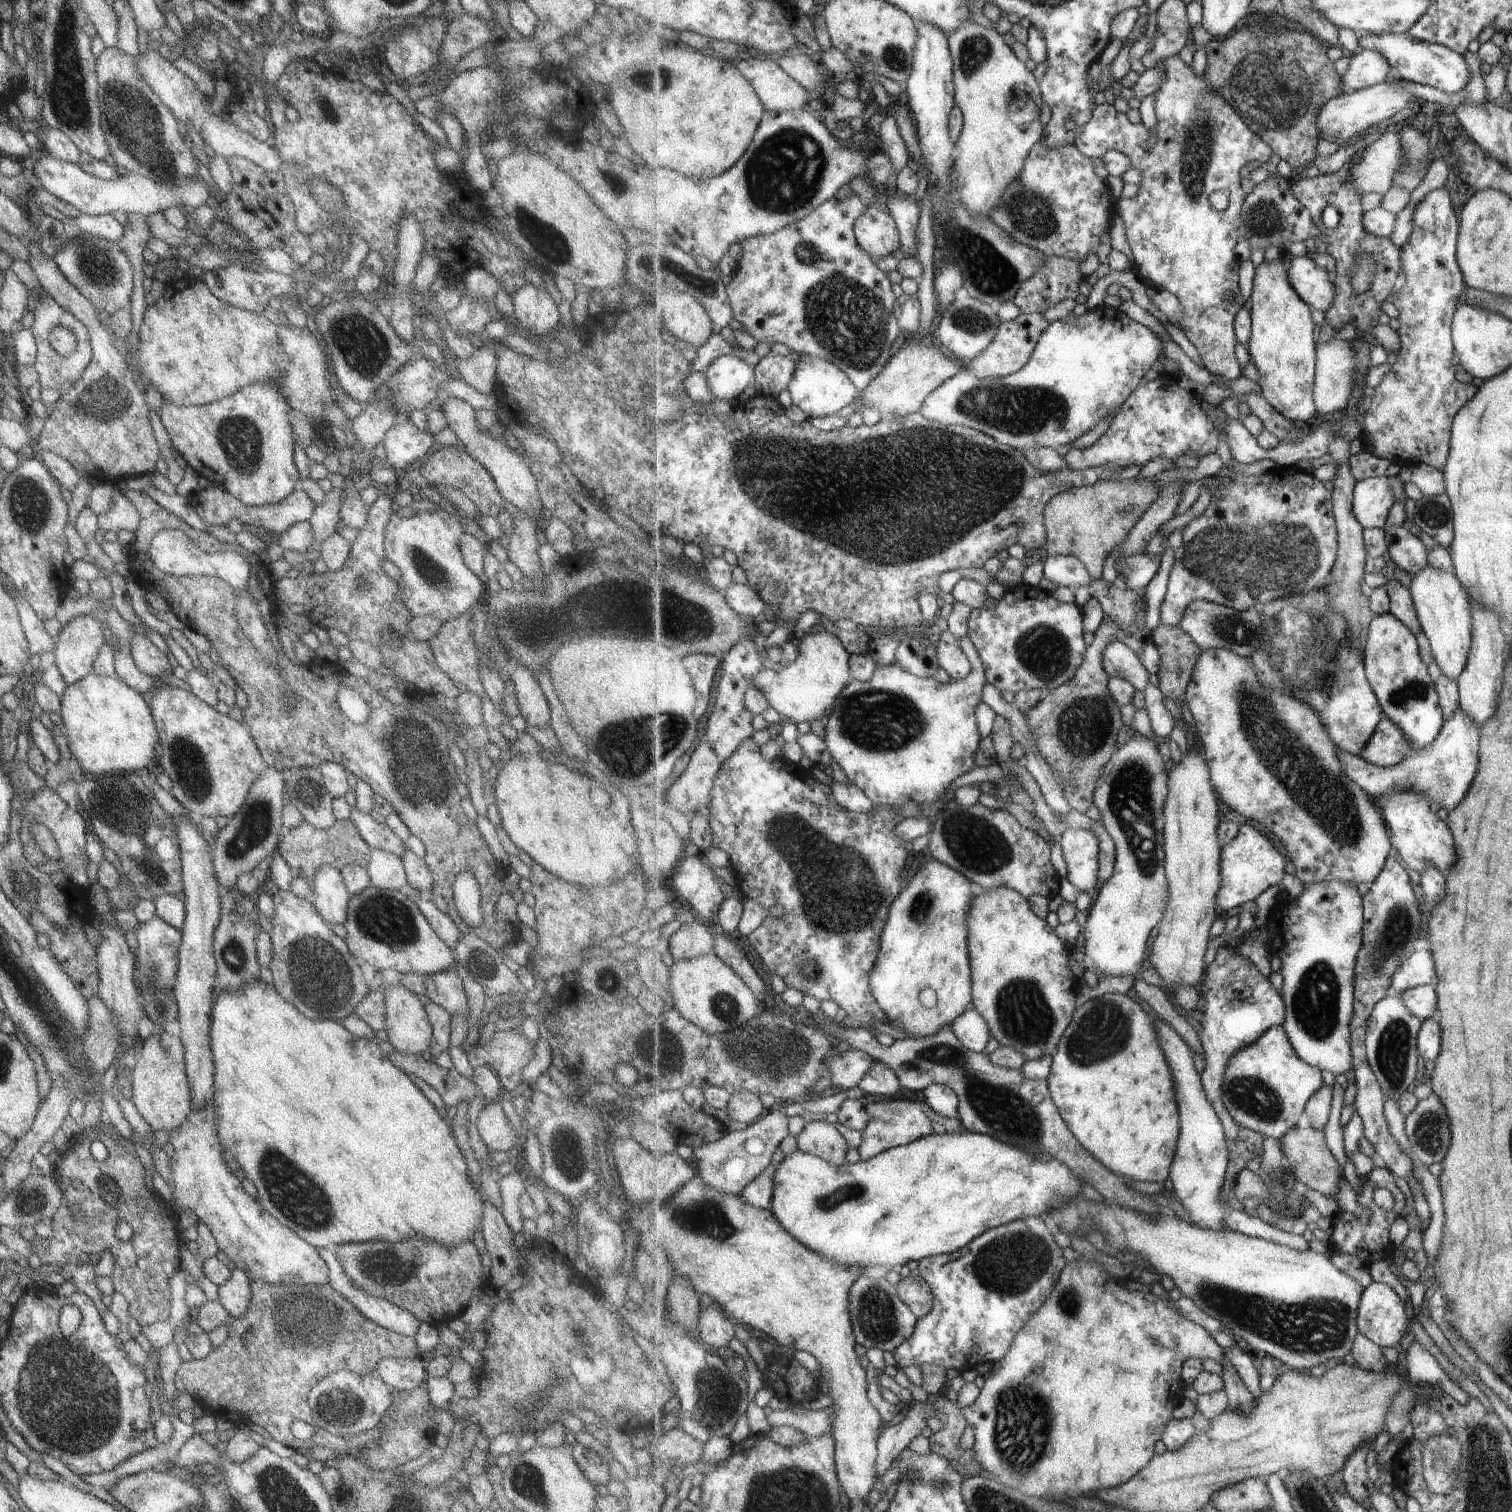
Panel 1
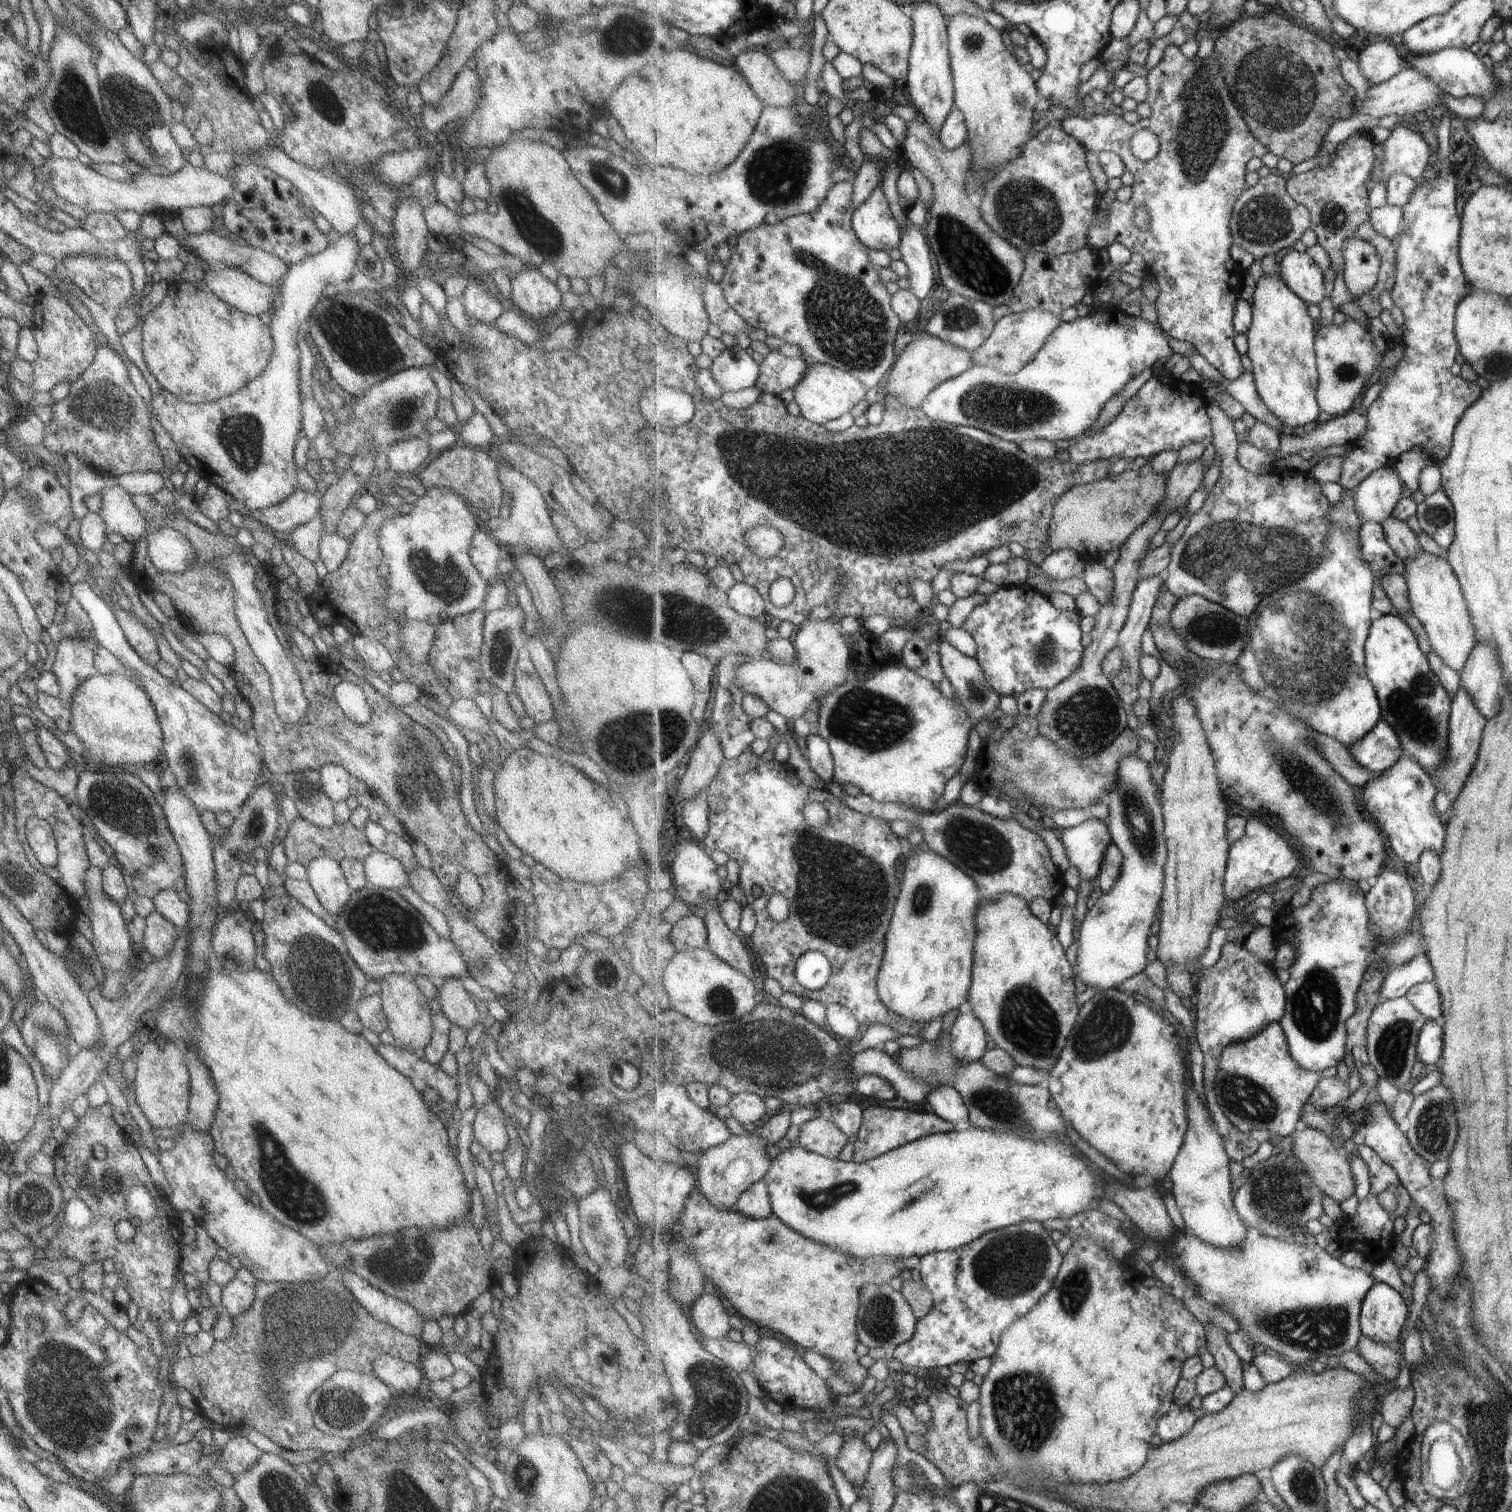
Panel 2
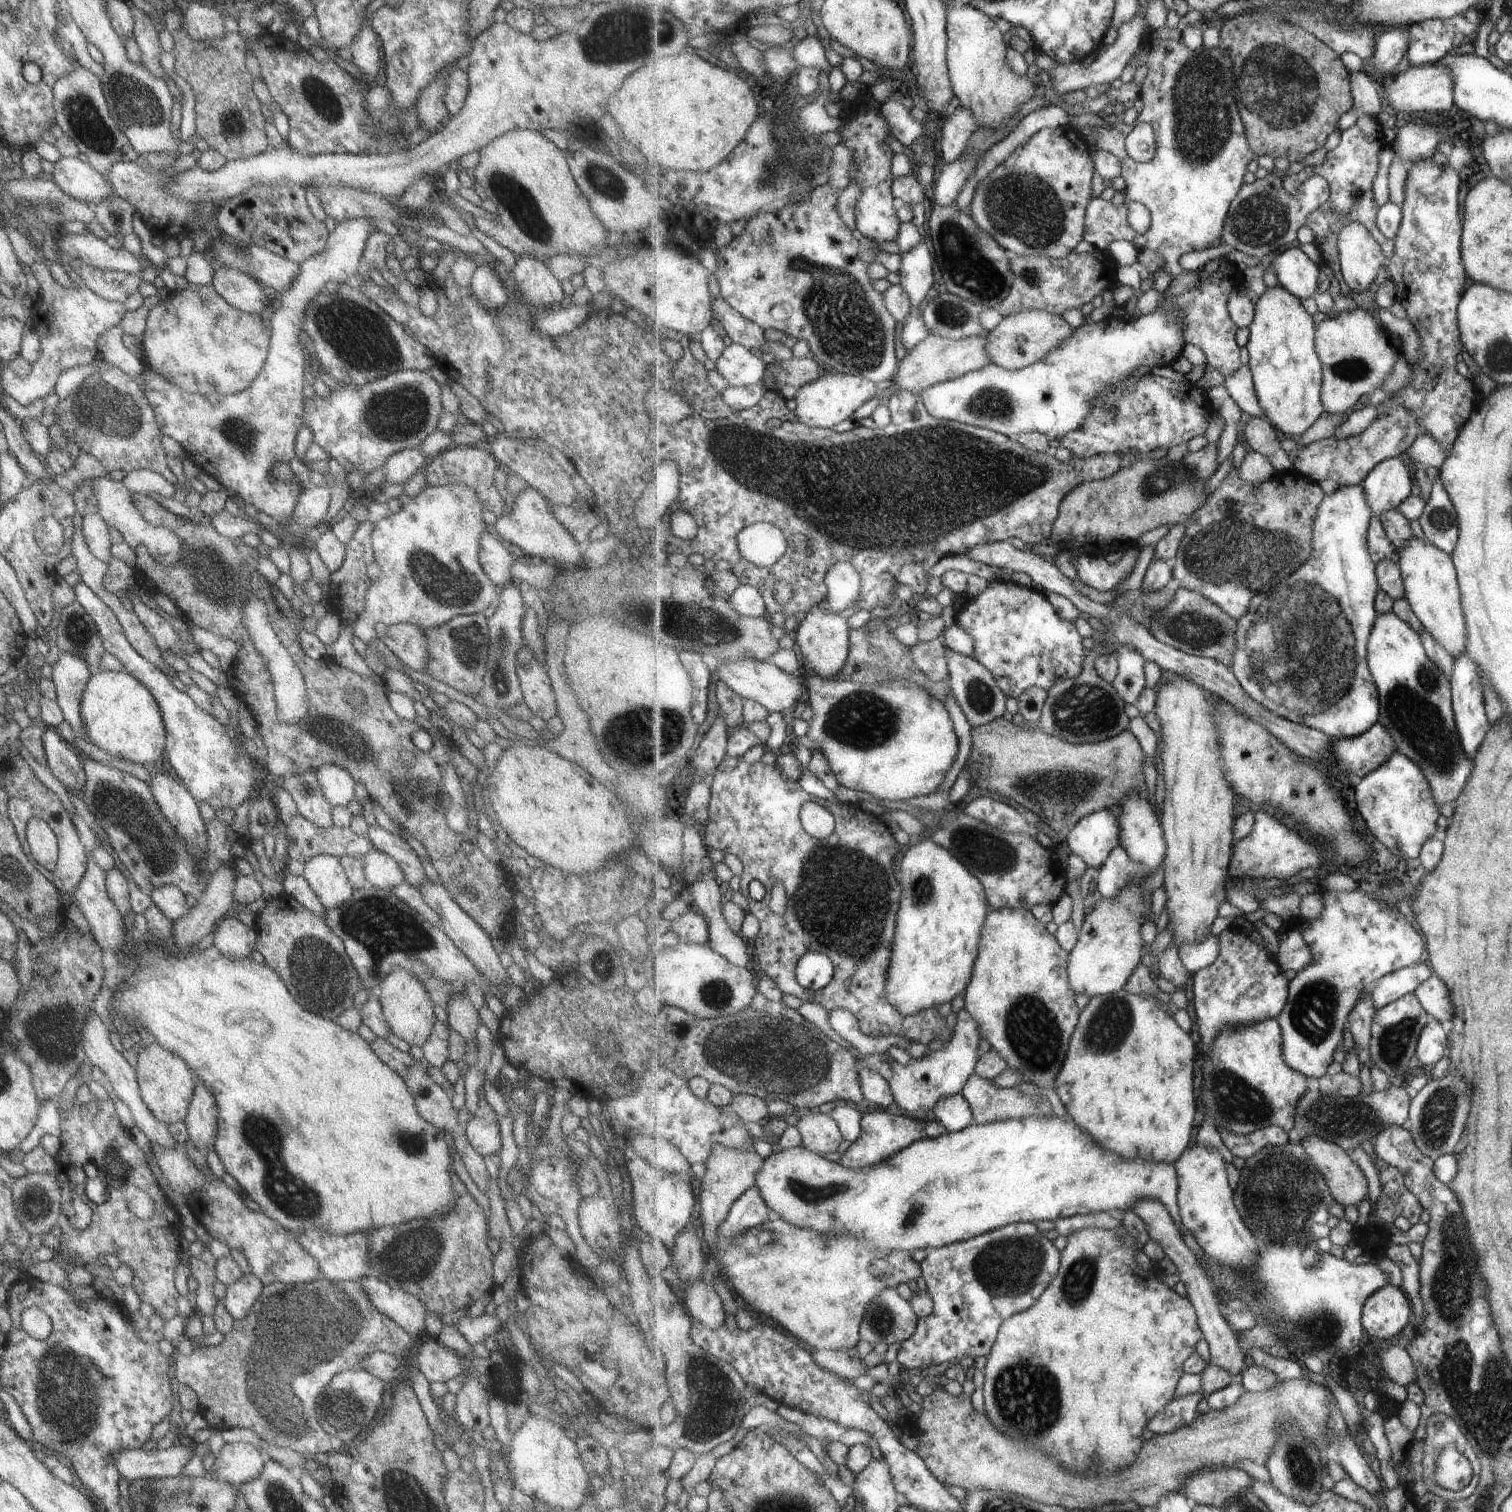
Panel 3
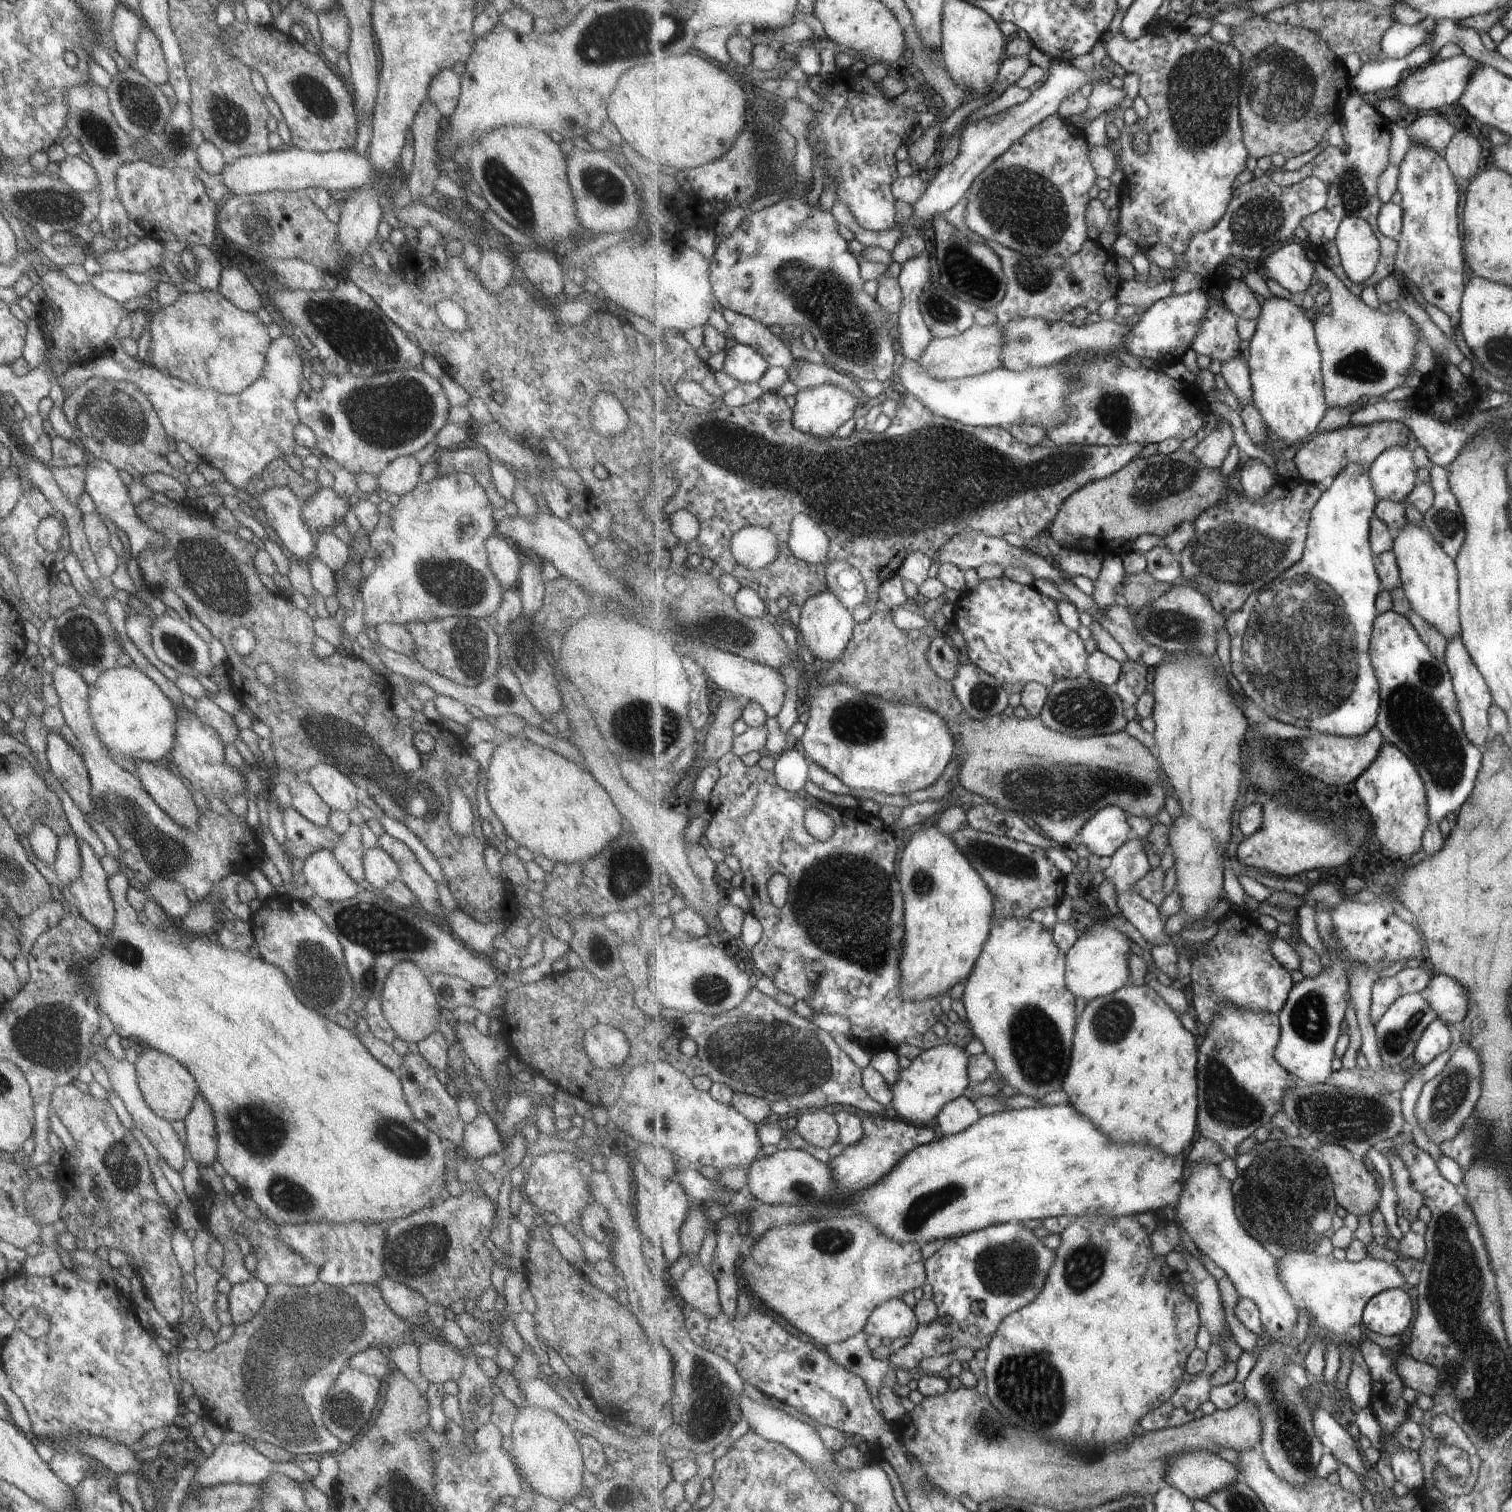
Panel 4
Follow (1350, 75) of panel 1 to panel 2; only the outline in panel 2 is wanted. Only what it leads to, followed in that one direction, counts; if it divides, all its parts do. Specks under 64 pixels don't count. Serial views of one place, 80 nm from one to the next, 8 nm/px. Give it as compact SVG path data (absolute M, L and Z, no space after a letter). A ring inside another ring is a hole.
M1387 37L1355 54L1363 76L1372 85L1392 79L1405 68L1399 42L1400 37Z

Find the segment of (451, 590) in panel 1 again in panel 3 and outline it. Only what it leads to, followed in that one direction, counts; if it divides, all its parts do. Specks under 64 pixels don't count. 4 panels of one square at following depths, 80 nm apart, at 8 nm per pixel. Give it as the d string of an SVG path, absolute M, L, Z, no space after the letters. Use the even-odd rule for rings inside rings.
M453 482L446 485L426 485L417 496L411 497L411 500L409 500L407 504L400 506L397 512L390 512L387 517L375 522L370 534L370 545L374 561L378 564L380 571L375 577L370 578L369 586L366 588L364 594L364 611L359 618L351 624L353 629L352 636L355 636L355 638L358 637L359 640L367 643L369 637L373 635L372 625L377 624L377 622L382 622L384 625L392 625L393 623L411 623L417 625L421 629L434 627L457 615L481 613L485 607L497 598L499 588L485 576L485 573L478 563L478 538L483 531L489 529L481 519L482 512L483 510L480 502L477 500L473 488L468 487L465 484Z

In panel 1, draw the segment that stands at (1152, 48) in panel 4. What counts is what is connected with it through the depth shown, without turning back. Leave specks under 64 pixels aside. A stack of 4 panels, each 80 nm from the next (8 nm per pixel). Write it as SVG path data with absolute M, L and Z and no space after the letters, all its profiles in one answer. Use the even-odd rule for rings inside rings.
M1173 55L1172 57L1162 60L1164 62L1164 71L1166 72L1166 81L1160 86L1160 89L1154 94L1155 96L1155 113L1157 114L1157 126L1155 127L1155 135L1157 137L1157 144L1153 149L1145 149L1144 145L1149 141L1151 132L1143 126L1143 124L1133 124L1127 116L1116 115L1113 105L1097 105L1094 108L1093 118L1082 128L1079 129L1080 133L1077 135L1075 145L1077 150L1081 151L1081 154L1085 156L1097 158L1102 157L1107 151L1119 151L1129 155L1133 163L1133 168L1141 171L1143 180L1138 184L1139 193L1135 197L1130 199L1119 198L1115 205L1115 214L1117 214L1125 224L1125 241L1128 242L1130 252L1134 258L1133 266L1138 274L1138 278L1143 282L1145 286L1166 288L1169 292L1172 292L1181 301L1184 317L1180 321L1170 321L1178 328L1184 331L1190 342L1197 348L1198 354L1201 358L1204 368L1209 370L1213 375L1219 374L1223 380L1235 380L1241 376L1243 372L1242 365L1237 362L1237 356L1235 356L1235 350L1237 350L1237 337L1236 337L1236 316L1237 313L1243 308L1249 305L1249 302L1243 298L1241 294L1241 286L1239 286L1239 270L1241 270L1241 261L1235 248L1237 248L1237 242L1240 241L1239 227L1242 223L1242 208L1245 202L1246 196L1241 188L1241 168L1249 164L1261 164L1263 166L1269 166L1269 158L1273 156L1274 150L1272 146L1269 146L1268 142L1265 142L1261 135L1253 132L1252 127L1245 122L1245 119L1225 100L1225 97L1218 94L1218 91L1213 91L1212 87L1208 84L1208 76L1203 72L1200 76L1195 76L1195 72L1190 66L1185 66L1185 62L1179 58L1179 55ZM1213 192L1221 192L1229 197L1229 204L1226 209L1217 211L1211 204L1209 204L1209 198ZM1231 290L1233 294L1233 300L1231 303L1227 302L1223 296L1225 292Z

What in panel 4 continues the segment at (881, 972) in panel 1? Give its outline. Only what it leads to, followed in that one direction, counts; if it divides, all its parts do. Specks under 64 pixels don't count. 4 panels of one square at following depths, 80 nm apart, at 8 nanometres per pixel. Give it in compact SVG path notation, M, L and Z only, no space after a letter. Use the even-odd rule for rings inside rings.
M935 825L929 830L915 832L908 842L901 861L901 884L905 894L907 926L905 952L901 958L901 990L905 999L927 1001L929 997L948 994L959 982L967 982L989 938L995 916L995 898L968 856L950 835L942 833Z

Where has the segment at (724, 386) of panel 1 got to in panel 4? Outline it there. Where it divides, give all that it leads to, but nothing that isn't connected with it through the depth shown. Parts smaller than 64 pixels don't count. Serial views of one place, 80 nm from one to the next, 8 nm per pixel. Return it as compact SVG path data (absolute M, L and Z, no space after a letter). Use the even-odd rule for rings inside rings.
M738 343L725 351L722 370L740 383L758 383L769 367L764 356L756 348Z

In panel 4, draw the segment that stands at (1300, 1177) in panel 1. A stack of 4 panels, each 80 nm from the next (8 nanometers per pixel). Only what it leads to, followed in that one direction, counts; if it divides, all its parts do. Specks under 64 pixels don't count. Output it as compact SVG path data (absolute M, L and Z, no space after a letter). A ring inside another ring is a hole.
M1318 1143L1318 1149L1322 1153L1324 1163L1326 1164L1328 1174L1333 1179L1334 1191L1337 1194L1339 1206L1346 1208L1349 1213L1355 1216L1367 1214L1369 1216L1373 1208L1377 1208L1379 1200L1381 1200L1381 1190L1377 1186L1377 1180L1373 1178L1373 1174L1369 1172L1367 1162L1358 1159L1350 1150L1344 1146L1335 1143Z

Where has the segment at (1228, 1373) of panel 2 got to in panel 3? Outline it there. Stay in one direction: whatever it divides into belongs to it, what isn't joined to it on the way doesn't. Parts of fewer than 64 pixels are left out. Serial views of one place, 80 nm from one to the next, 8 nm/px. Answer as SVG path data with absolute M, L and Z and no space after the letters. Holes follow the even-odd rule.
M1144 1198L1142 1201L1139 1201L1132 1210L1144 1223L1149 1238L1161 1246L1166 1257L1176 1266L1178 1276L1187 1288L1187 1296L1196 1307L1200 1327L1204 1331L1204 1338L1209 1346L1209 1365L1219 1365L1221 1368L1228 1370L1234 1376L1235 1381L1240 1381L1242 1372L1247 1368L1245 1352L1239 1346L1239 1340L1235 1336L1236 1332L1227 1322L1226 1316L1223 1316L1221 1312L1219 1296L1212 1280L1202 1269L1195 1252L1181 1238L1180 1228L1173 1215L1163 1202L1152 1198Z

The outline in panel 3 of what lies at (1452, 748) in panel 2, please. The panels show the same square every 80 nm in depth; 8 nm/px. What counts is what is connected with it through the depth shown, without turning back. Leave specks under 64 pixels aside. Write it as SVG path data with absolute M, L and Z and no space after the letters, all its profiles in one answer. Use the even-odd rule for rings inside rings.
M1467 653L1460 654L1456 659L1452 674L1452 701L1456 714L1457 730L1464 751L1473 759L1485 740L1492 722L1489 720L1484 697L1484 687L1481 684L1479 666L1471 660Z

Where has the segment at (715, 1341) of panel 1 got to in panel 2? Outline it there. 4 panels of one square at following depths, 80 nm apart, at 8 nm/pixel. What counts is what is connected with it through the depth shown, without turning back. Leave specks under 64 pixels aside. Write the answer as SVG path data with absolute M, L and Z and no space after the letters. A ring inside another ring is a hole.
M716 1292L705 1293L692 1307L691 1321L707 1339L722 1339L731 1332L730 1308Z

